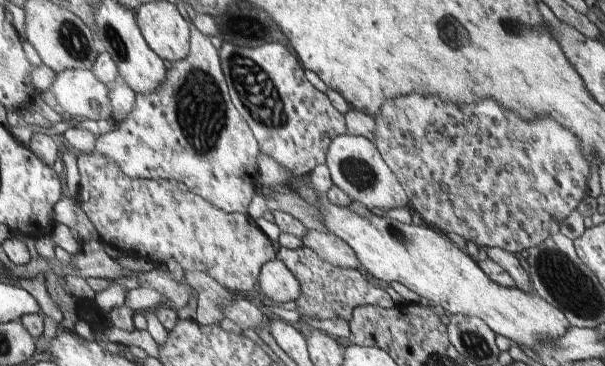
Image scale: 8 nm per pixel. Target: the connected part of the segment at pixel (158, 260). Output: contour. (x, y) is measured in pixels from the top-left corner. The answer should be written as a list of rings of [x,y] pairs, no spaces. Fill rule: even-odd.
[[[78,153],[77,154],[77,166],[79,167],[79,174],[81,174],[81,182],[78,190],[78,197],[81,203],[81,209],[83,213],[89,217],[99,233],[99,238],[104,244],[113,245],[115,249],[121,249],[125,251],[126,255],[131,257],[143,258],[150,261],[153,266],[155,265],[166,265],[169,259],[177,261],[184,271],[201,271],[201,273],[207,273],[210,277],[213,277],[222,287],[225,287],[229,292],[235,294],[253,296],[257,288],[258,279],[261,275],[263,265],[267,264],[267,261],[273,261],[275,258],[275,249],[273,249],[273,243],[257,229],[257,225],[247,217],[247,215],[241,215],[241,213],[226,213],[217,206],[211,205],[206,199],[201,199],[197,195],[193,195],[191,191],[181,191],[175,183],[169,183],[169,180],[165,179],[145,179],[145,178],[131,178],[127,177],[115,161],[111,161],[109,157],[101,155],[101,153]]]

